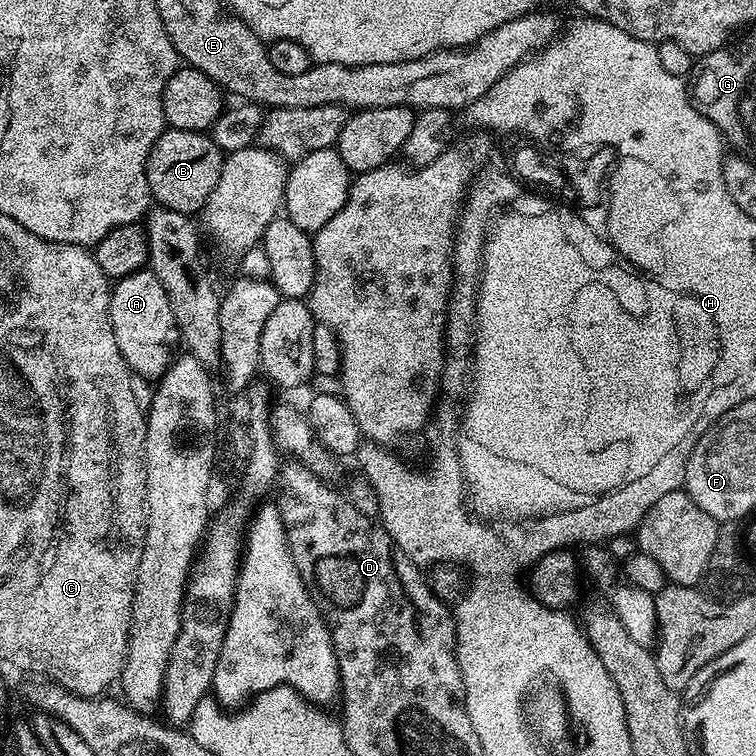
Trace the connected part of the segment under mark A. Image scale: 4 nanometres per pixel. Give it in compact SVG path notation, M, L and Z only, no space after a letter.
M141 270L124 276L111 285L110 322L118 350L137 377L145 376L149 382L164 375L174 359L172 347L177 347L180 331L176 329L174 310L162 282L150 270Z

